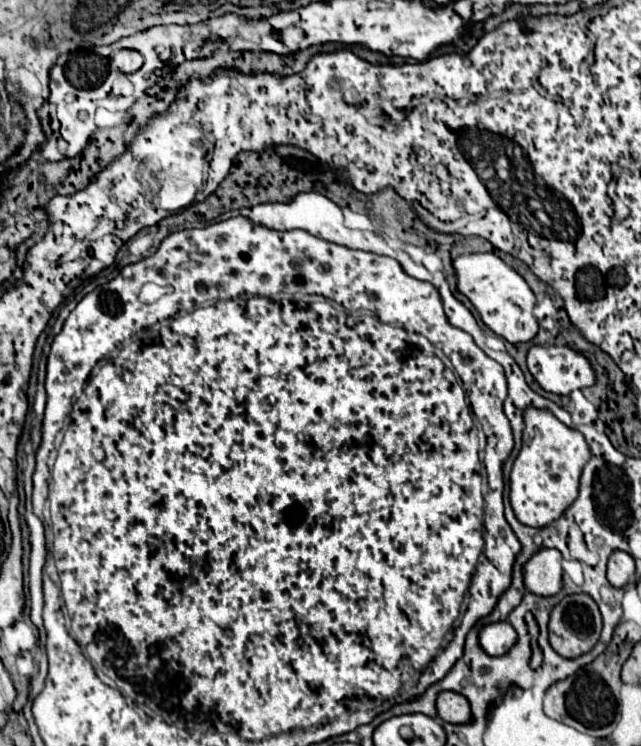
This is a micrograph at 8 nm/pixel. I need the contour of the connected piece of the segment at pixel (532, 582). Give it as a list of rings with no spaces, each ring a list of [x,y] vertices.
[[[540,548],[524,564],[524,584],[538,596],[558,594],[562,588],[562,554],[554,548]]]

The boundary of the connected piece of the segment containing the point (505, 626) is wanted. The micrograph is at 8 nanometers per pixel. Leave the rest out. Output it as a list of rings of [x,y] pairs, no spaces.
[[[492,622],[480,630],[478,640],[480,640],[480,646],[490,656],[500,656],[500,654],[506,654],[514,646],[516,630],[512,628],[510,622]]]

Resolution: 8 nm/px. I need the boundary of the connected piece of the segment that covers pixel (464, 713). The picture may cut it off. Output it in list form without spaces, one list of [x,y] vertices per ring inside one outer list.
[[[440,692],[436,698],[436,710],[438,716],[450,724],[464,724],[470,720],[470,702],[458,692]]]

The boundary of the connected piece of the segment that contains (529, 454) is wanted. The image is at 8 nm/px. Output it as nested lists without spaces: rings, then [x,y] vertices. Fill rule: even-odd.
[[[528,406],[524,410],[524,436],[522,450],[514,460],[510,472],[510,502],[516,518],[534,528],[548,526],[564,514],[564,510],[576,500],[578,480],[584,464],[590,458],[584,436],[562,424],[550,410]]]

